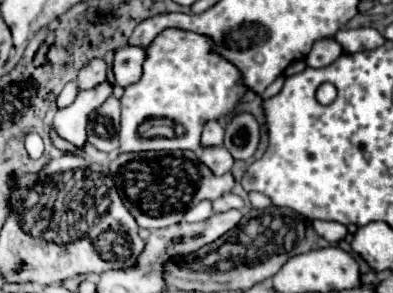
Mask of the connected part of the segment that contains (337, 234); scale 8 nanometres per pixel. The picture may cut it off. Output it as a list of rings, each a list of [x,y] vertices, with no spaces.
[[[314,220],[312,226],[318,232],[318,236],[322,236],[324,240],[328,240],[332,244],[340,242],[346,236],[346,232],[348,232],[344,224],[338,224],[338,222],[332,222],[332,220],[330,222],[328,220]]]

